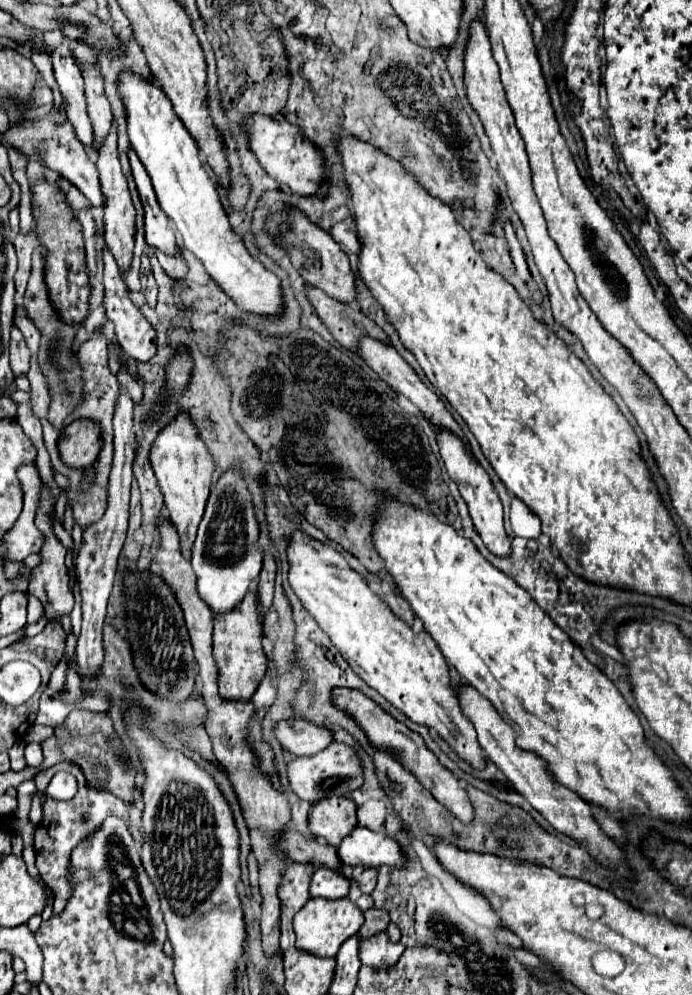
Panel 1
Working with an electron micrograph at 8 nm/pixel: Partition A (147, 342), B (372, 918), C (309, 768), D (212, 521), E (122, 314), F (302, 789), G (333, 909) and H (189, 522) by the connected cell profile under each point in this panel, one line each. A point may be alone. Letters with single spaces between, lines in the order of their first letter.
A E
B
C F
D
G
H

